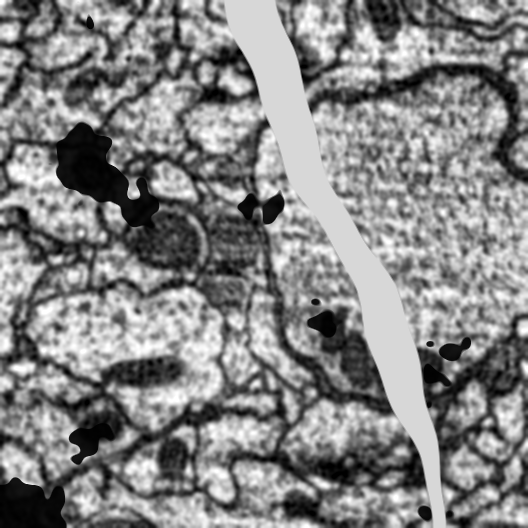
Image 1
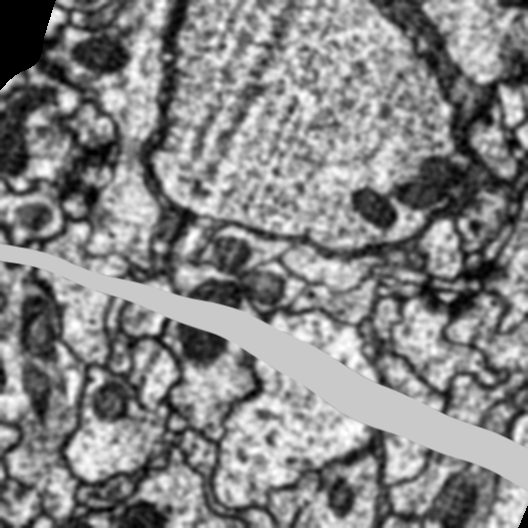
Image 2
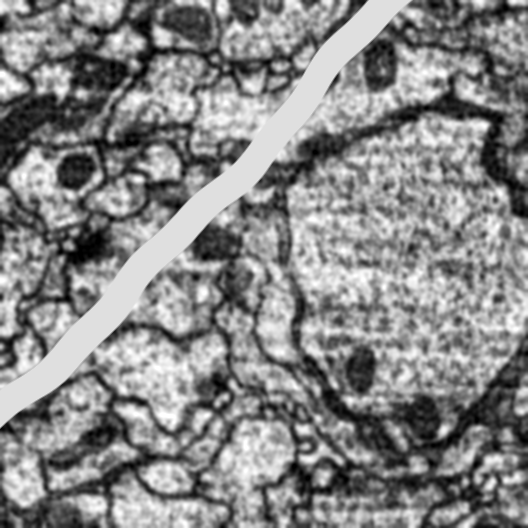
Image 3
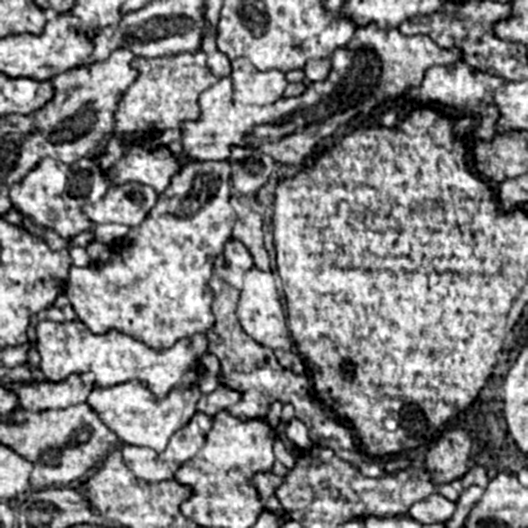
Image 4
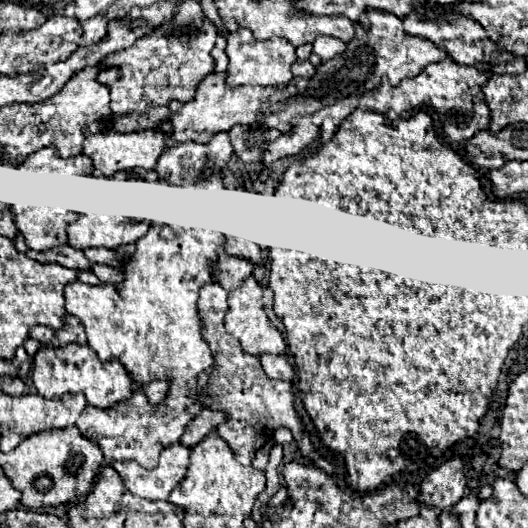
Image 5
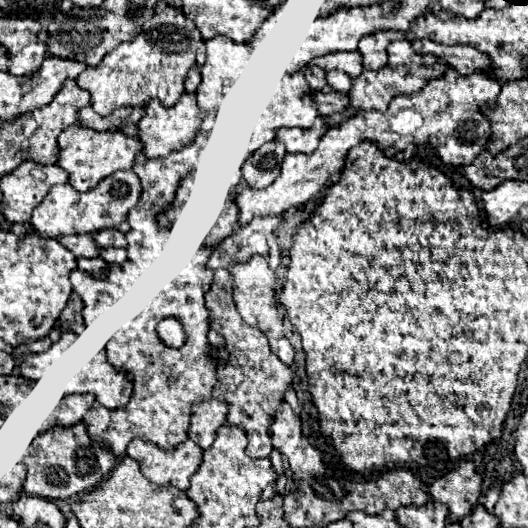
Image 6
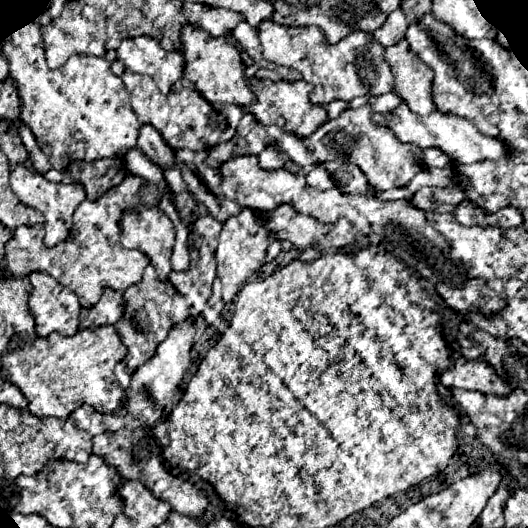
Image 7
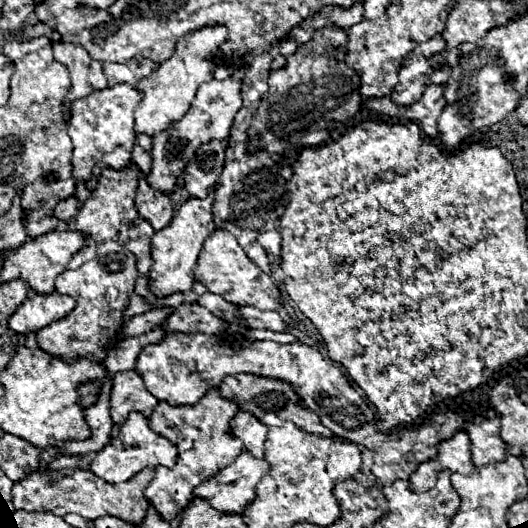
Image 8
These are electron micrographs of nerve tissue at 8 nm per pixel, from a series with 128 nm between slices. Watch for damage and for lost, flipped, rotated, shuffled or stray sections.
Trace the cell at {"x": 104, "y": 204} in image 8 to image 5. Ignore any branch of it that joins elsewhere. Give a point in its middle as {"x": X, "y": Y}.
{"x": 389, "y": 51}

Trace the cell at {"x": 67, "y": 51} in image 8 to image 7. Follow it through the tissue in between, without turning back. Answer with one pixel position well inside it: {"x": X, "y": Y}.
{"x": 393, "y": 30}

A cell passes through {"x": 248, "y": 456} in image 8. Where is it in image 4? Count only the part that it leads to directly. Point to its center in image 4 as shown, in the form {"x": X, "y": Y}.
{"x": 144, "y": 463}

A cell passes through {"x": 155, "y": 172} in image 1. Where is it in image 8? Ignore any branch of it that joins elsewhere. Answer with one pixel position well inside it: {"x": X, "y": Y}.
{"x": 39, "y": 260}

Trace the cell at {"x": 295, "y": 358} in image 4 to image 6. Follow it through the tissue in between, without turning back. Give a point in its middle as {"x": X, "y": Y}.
{"x": 282, "y": 348}

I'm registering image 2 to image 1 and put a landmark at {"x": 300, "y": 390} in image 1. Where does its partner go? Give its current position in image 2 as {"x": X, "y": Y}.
{"x": 399, "y": 257}

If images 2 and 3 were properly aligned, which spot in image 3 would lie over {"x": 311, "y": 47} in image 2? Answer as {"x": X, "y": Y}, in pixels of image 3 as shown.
{"x": 474, "y": 235}

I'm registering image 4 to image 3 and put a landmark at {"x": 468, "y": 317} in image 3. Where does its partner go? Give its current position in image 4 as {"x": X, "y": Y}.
{"x": 455, "y": 304}

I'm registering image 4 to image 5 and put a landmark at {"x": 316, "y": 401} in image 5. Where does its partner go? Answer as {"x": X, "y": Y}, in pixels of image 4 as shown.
{"x": 318, "y": 384}

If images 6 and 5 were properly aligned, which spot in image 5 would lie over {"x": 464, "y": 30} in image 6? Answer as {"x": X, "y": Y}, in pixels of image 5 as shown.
{"x": 447, "y": 16}

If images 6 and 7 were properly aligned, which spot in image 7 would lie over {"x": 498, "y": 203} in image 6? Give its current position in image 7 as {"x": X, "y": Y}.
{"x": 469, "y": 378}

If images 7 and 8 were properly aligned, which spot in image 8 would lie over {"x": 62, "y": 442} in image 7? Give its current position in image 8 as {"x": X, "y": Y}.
{"x": 368, "y": 512}

